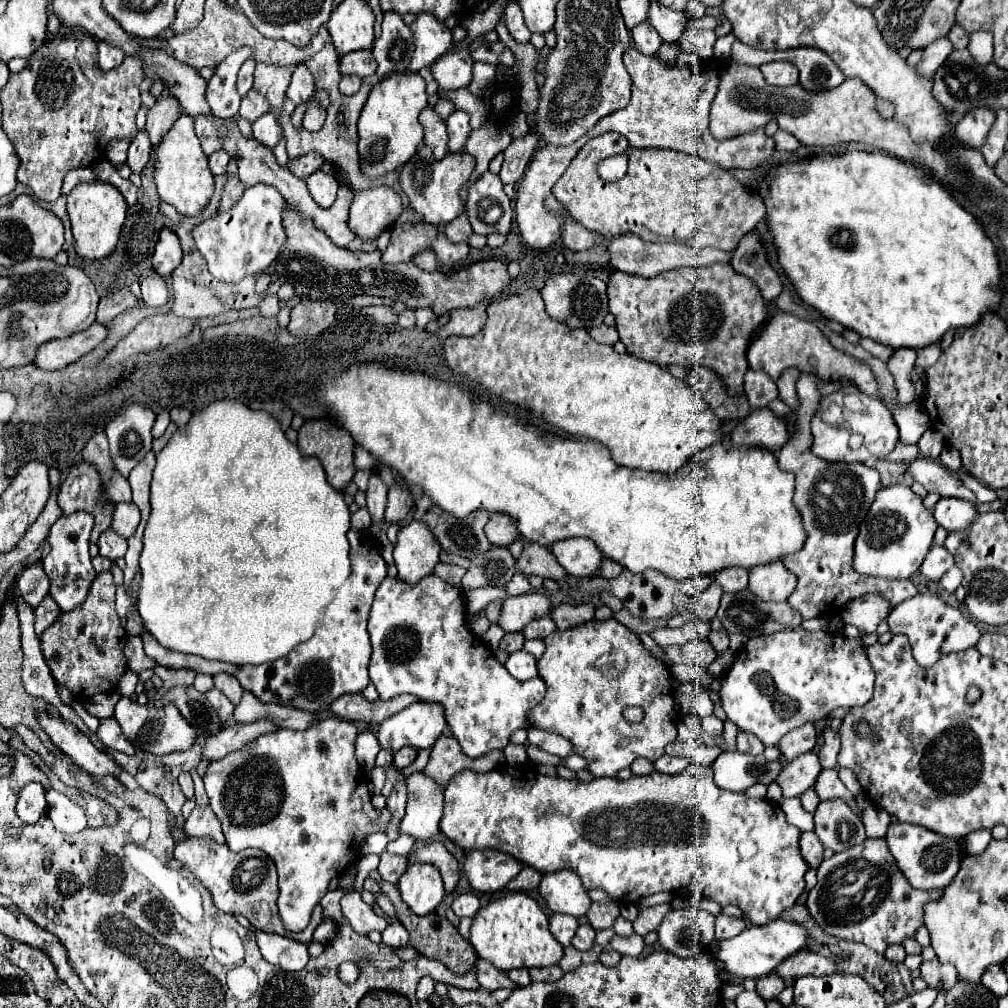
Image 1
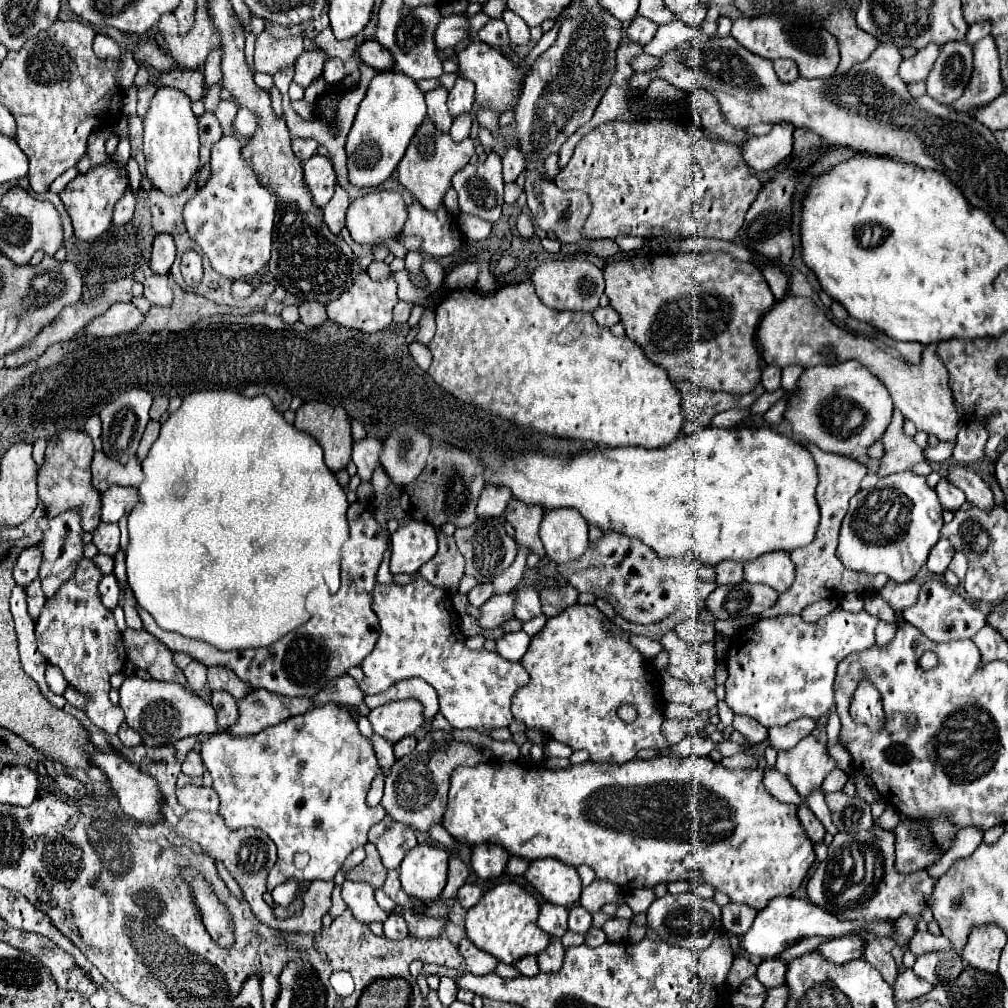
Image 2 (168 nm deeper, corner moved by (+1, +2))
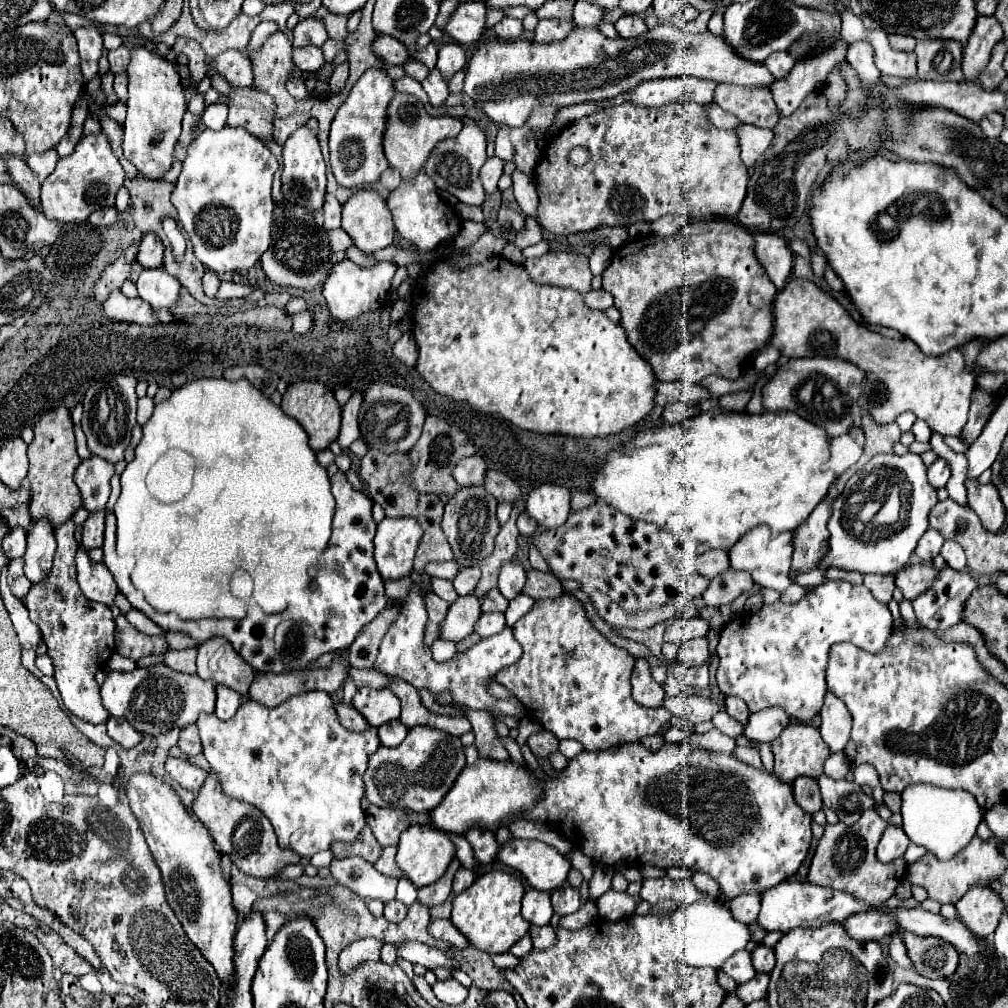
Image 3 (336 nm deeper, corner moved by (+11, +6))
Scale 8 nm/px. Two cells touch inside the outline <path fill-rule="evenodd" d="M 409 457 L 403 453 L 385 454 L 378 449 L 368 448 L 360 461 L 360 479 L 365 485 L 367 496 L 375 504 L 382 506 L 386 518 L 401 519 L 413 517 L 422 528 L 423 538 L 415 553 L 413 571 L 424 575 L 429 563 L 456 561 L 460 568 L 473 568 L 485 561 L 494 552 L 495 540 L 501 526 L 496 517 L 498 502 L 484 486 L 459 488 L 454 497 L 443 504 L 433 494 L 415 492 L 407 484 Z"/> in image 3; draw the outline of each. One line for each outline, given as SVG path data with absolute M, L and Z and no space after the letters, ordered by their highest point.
M368 448L366 455L360 461L360 479L365 485L367 496L375 504L382 506L386 512L386 518L401 519L413 517L422 528L423 538L420 548L415 553L413 571L418 575L424 575L425 568L429 563L445 563L453 560L453 551L444 534L441 522L445 504L439 497L433 494L415 492L411 485L407 484L409 457L403 453L385 454L378 449Z
M484 486L459 488L454 497L445 503L441 526L453 551L453 561L460 568L473 568L494 552L495 540L501 526L496 517L498 502Z

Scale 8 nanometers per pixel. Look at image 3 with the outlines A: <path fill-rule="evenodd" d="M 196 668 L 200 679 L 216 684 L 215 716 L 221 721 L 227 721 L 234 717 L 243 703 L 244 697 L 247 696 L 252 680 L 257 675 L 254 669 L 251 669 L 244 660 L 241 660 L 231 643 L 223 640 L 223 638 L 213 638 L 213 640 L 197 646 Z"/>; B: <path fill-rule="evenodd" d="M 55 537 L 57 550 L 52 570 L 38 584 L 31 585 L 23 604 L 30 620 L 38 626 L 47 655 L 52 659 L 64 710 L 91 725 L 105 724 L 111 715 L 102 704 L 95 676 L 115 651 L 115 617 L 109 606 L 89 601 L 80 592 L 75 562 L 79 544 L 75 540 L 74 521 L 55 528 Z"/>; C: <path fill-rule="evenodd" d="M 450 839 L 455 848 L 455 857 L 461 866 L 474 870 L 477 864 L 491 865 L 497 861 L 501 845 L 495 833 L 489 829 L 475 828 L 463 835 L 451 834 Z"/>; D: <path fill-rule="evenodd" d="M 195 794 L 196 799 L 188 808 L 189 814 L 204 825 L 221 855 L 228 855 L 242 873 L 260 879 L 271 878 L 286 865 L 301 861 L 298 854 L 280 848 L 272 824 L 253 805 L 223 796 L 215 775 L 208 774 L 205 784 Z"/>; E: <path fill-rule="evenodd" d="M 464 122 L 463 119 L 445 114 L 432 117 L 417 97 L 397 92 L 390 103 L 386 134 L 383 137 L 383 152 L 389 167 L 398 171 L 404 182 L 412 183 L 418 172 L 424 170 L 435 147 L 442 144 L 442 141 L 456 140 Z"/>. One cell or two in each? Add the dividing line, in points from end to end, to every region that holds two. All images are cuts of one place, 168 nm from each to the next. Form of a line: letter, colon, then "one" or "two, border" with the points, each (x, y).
A: two, border (216, 684), (225, 684), (243, 697)
B: one
C: two, border (465, 836), (464, 838), (471, 848), (472, 858), (477, 863)
D: one
E: one

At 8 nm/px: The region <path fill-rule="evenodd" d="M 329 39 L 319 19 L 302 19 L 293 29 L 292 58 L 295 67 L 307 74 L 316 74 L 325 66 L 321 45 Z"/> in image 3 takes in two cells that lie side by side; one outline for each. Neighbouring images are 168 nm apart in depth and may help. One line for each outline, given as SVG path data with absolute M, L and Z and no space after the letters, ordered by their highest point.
M310 17L302 19L293 29L293 50L309 45L321 46L329 39L327 31L319 19Z
M309 45L305 48L292 50L291 55L295 67L307 74L316 74L327 63L324 59L321 46Z

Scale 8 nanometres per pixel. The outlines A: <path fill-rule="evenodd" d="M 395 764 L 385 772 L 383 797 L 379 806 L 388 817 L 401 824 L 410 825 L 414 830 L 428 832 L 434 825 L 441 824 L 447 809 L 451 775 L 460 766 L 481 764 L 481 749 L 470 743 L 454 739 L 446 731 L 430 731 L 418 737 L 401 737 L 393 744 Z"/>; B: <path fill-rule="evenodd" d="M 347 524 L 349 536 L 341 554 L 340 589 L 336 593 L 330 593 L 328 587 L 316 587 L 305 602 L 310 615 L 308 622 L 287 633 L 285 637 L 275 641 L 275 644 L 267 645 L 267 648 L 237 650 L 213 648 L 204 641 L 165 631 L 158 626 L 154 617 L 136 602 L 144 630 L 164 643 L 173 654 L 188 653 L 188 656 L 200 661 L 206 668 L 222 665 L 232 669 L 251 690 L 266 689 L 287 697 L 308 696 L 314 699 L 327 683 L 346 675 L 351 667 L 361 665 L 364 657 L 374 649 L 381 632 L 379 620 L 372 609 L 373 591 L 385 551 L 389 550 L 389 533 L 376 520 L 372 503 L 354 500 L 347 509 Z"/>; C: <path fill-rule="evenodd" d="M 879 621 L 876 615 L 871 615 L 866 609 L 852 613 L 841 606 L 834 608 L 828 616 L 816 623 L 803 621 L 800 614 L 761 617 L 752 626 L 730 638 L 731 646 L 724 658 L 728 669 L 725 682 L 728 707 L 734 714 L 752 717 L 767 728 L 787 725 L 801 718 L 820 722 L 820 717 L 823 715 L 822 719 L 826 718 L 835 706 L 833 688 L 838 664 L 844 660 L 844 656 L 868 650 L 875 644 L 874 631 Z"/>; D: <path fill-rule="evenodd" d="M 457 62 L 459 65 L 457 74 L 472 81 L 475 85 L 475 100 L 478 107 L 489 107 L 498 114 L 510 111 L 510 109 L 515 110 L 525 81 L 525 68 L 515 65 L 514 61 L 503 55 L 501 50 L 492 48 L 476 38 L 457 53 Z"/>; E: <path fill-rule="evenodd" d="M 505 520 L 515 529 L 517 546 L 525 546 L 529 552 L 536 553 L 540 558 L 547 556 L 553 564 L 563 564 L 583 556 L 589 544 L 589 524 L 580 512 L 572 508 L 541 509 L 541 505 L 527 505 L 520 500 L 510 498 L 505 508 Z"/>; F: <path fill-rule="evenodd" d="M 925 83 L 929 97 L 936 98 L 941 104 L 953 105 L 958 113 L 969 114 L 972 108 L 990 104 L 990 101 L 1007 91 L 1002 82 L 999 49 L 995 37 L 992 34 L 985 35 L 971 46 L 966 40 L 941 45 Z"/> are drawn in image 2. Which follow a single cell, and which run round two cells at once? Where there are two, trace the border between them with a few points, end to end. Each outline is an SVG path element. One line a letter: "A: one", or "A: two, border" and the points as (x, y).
A: two, border (418, 737), (415, 747), (407, 755), (397, 758)
B: one
C: one
D: one
E: two, border (544, 510), (539, 523), (538, 536), (546, 555)
F: two, border (971, 46), (972, 69), (970, 78), (962, 89), (962, 93), (953, 104)

